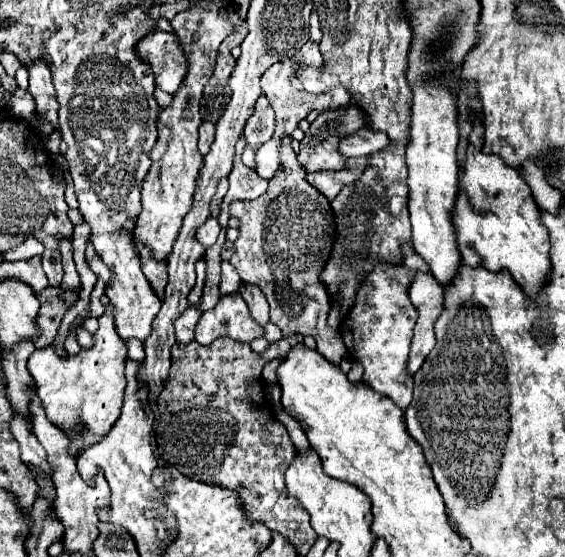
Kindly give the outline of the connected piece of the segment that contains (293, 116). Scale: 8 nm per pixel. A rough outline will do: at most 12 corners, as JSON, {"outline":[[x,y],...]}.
{"outline":[[313,41],[261,77],[277,121],[275,147],[313,109],[351,103],[341,85],[327,93],[293,89],[301,65],[324,68]]}

